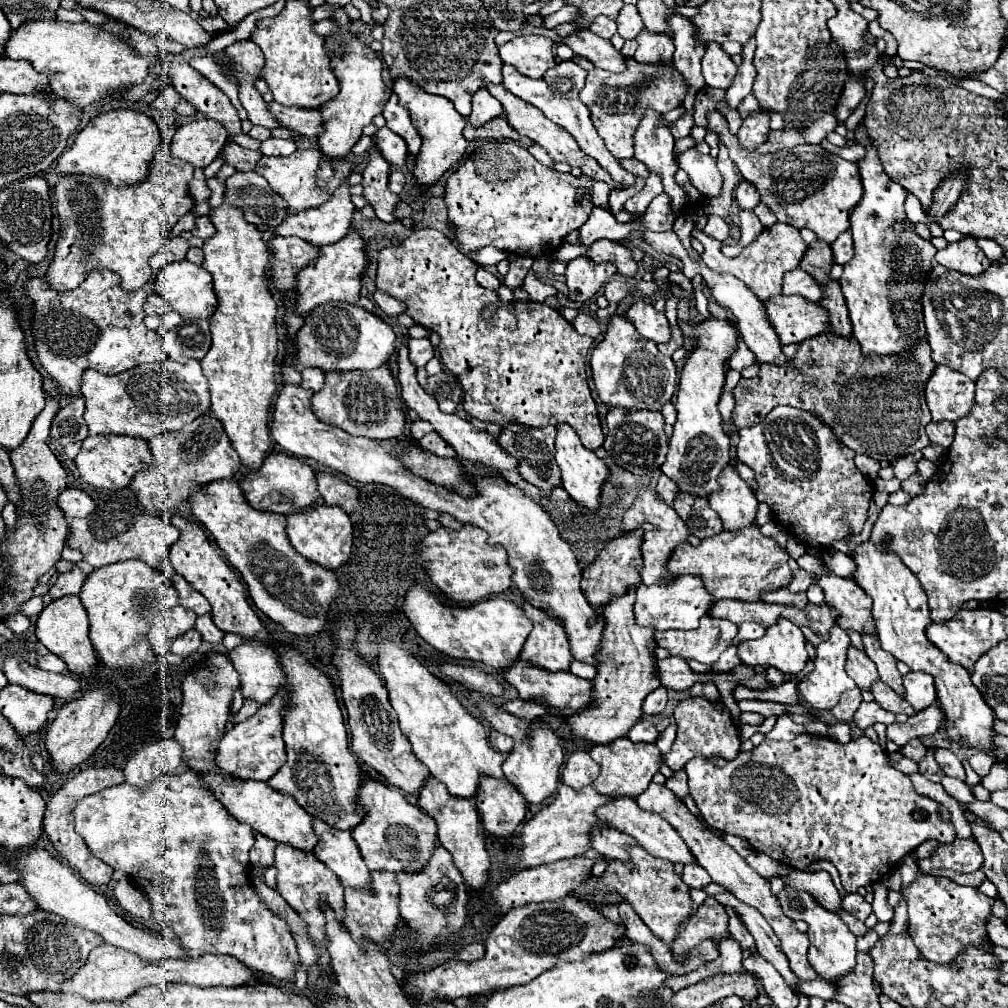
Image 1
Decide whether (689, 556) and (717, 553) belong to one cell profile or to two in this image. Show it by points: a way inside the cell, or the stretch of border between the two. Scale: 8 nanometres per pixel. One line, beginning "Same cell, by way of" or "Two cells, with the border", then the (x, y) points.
Same cell, by way of (704, 551)

